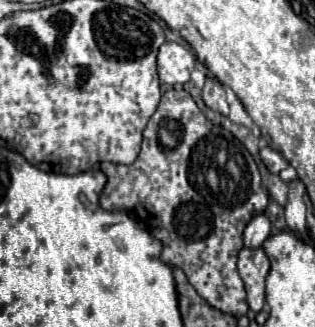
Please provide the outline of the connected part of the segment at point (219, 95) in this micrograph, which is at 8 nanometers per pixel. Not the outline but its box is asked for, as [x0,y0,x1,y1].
[203,77,229,115]

